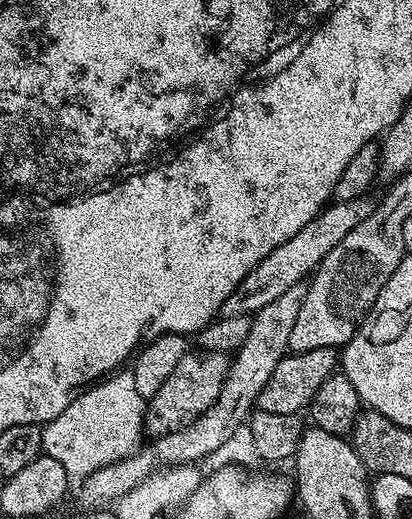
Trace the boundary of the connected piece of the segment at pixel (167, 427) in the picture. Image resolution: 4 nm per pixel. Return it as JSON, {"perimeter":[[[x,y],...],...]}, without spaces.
{"perimeter":[[[188,351],[165,379],[165,384],[146,401],[146,435],[158,438],[173,434],[177,430],[187,428],[198,416],[205,414],[205,410],[209,410],[209,406],[217,402],[229,369],[231,360],[226,352]]]}

